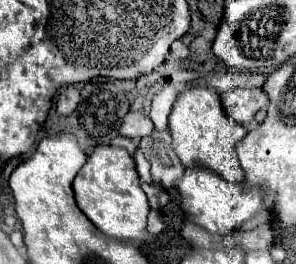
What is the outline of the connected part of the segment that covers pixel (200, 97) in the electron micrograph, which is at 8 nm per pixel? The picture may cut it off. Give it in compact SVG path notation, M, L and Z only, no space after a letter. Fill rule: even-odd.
M207 87L185 89L173 105L173 111L169 115L169 129L171 129L171 137L173 137L171 147L177 153L177 157L181 159L185 169L199 165L199 167L207 167L209 171L215 171L229 183L243 181L245 175L243 175L243 169L239 167L239 161L235 155L235 145L245 137L247 129L233 123L225 115L217 91L207 89Z

